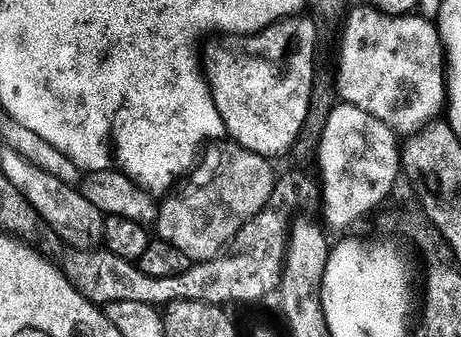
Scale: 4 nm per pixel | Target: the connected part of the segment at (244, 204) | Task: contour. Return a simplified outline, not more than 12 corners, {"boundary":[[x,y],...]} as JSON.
{"boundary":[[204,151],[156,237],[209,261],[270,205],[274,163]]}

